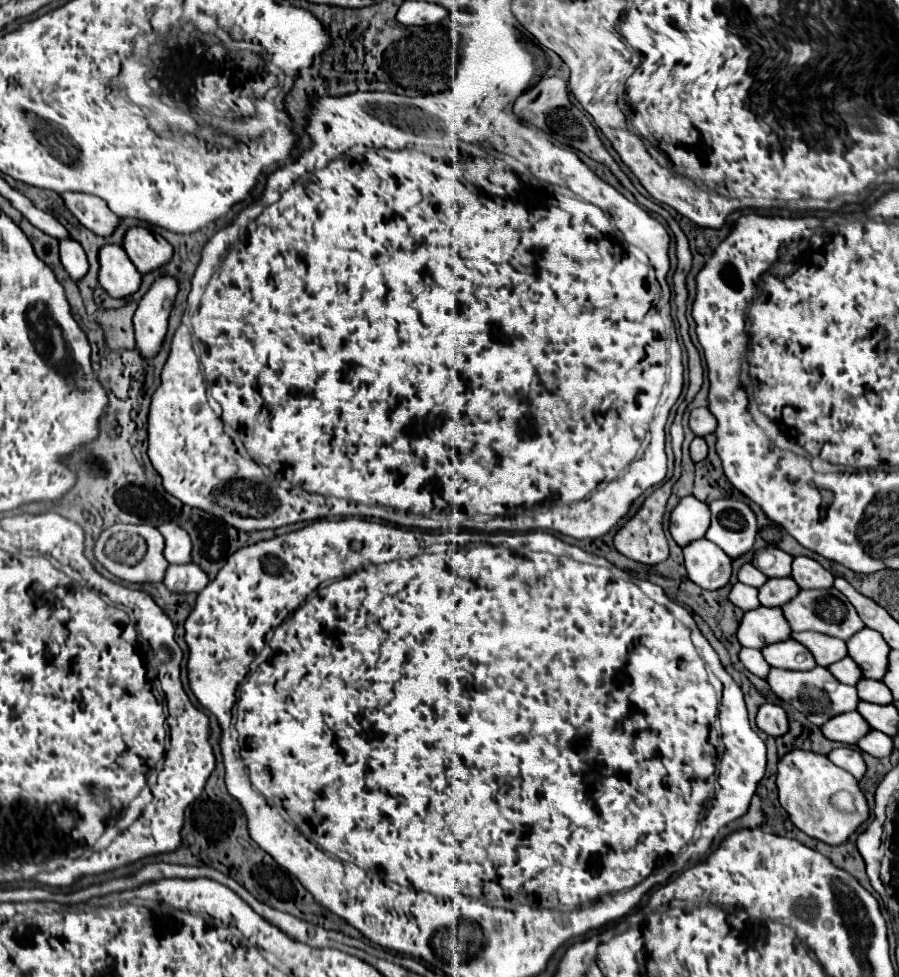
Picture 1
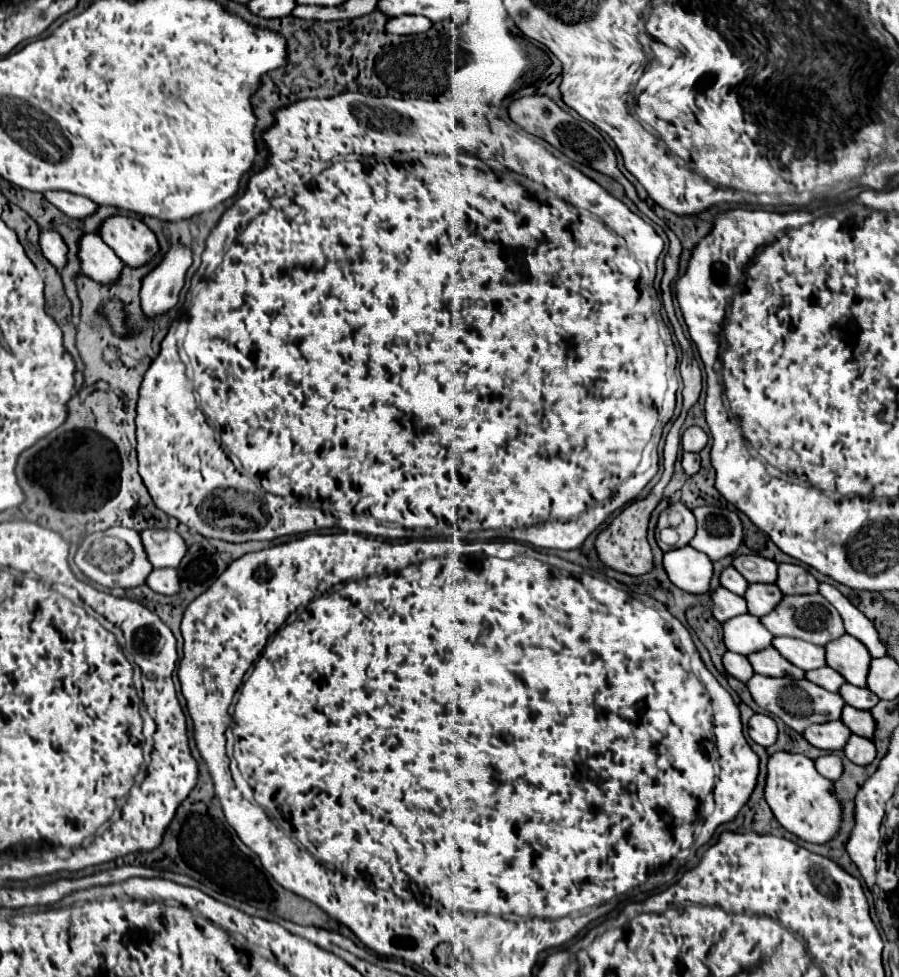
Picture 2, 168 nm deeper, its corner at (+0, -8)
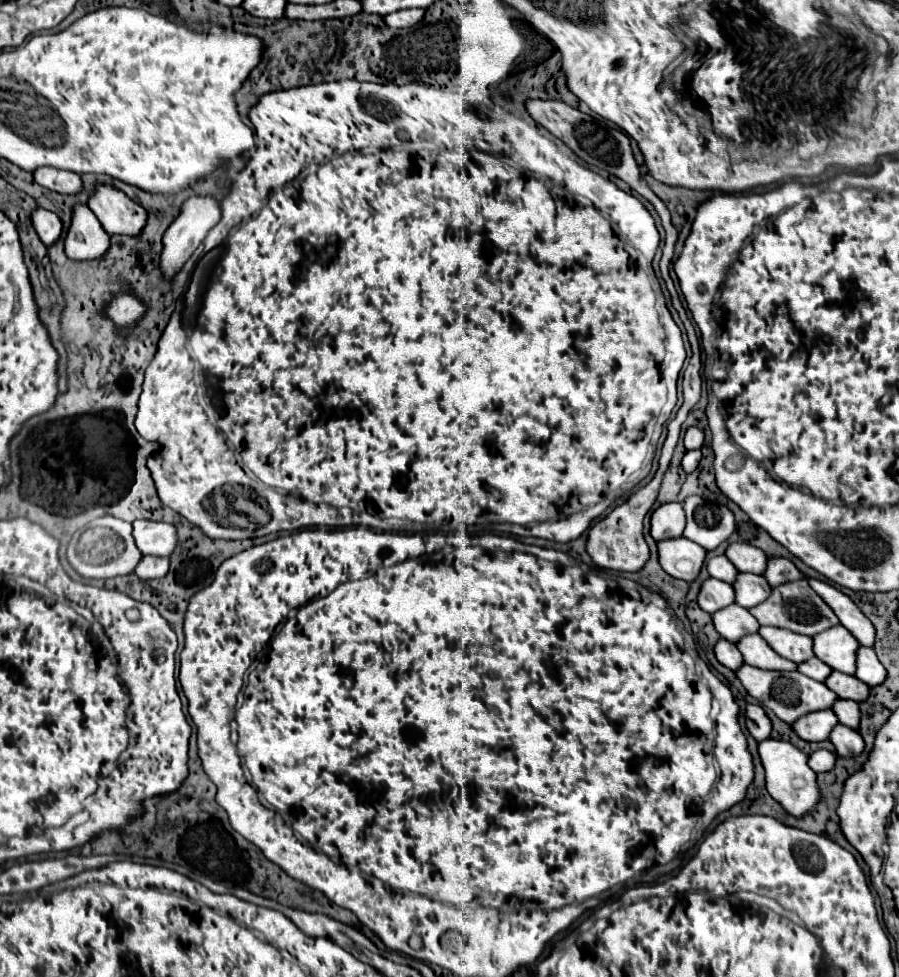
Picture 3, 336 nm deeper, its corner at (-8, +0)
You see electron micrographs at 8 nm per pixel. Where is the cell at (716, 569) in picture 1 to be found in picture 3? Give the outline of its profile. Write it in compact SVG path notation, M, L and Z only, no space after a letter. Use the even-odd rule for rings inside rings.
M669 538L657 542L657 554L661 568L679 580L693 582L703 568L705 548L687 538Z

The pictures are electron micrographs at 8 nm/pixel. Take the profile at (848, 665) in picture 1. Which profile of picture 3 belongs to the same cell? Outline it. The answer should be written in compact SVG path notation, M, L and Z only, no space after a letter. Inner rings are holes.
M809 658L809 660L801 662L801 664L797 664L797 670L799 670L801 674L813 678L813 680L819 680L819 682L825 682L825 678L827 678L829 672L831 672L831 668L829 668L825 662L817 660L817 658Z

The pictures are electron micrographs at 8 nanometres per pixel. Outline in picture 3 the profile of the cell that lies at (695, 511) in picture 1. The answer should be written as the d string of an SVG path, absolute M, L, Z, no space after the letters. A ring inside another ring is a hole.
M661 504L651 514L651 536L655 540L663 538L677 538L683 534L685 528L685 512L681 512L681 504Z

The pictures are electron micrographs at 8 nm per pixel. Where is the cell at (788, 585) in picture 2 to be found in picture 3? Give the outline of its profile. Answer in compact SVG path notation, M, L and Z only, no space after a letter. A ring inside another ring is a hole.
M767 558L767 568L765 568L763 576L769 582L769 586L777 586L777 584L783 584L783 582L803 578L803 574L787 558Z

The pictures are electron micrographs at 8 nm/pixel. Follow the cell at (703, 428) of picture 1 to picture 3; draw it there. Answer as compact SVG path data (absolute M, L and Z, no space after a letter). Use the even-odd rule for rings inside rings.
M689 428L685 432L685 438L683 438L683 444L687 450L699 450L703 446L703 440L705 440L705 434L703 430L699 428Z

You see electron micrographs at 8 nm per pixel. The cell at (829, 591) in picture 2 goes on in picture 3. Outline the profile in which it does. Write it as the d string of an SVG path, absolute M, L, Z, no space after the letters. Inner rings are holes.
M809 578L809 586L817 592L817 596L823 598L823 602L835 612L839 618L839 624L845 626L861 646L873 646L875 628L869 624L867 616L853 604L849 596L845 596L841 590L831 586L829 582L821 582L815 578Z

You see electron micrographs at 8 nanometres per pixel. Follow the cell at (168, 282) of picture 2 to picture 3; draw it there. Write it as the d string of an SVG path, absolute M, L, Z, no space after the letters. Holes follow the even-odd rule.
M191 196L189 200L183 202L179 216L169 226L169 230L165 232L165 238L163 238L165 248L163 248L163 256L161 256L161 270L165 272L167 278L173 278L181 270L181 266L195 252L195 248L205 240L207 232L219 222L219 218L221 218L221 208L213 196Z

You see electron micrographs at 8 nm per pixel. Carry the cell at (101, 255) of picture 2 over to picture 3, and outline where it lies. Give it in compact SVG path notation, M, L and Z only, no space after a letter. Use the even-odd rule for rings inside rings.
M75 204L71 226L65 236L65 254L71 260L93 260L109 248L109 234L101 228L89 206Z

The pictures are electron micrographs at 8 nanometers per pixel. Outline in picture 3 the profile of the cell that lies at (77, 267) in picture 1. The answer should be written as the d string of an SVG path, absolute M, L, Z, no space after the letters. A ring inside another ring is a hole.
M37 208L37 212L31 214L31 222L33 222L33 228L35 228L37 236L41 238L41 242L45 246L53 244L53 240L59 238L61 228L63 228L57 214L53 214L49 210L43 210L43 208Z

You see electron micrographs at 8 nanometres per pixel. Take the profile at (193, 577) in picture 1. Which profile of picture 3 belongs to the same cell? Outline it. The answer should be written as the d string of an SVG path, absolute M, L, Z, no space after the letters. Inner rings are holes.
M141 556L139 564L135 566L135 574L143 580L163 578L167 570L169 570L169 560L161 556Z

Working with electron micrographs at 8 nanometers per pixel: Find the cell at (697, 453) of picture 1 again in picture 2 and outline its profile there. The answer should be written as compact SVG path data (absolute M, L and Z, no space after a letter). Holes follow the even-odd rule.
M685 452L685 454L683 454L683 470L685 470L685 474L691 476L691 474L699 472L699 468L701 468L701 458L699 458L699 454Z

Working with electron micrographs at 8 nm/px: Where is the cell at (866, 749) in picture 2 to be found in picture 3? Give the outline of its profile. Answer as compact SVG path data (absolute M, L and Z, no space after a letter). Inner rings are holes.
M837 724L831 734L829 734L829 742L835 746L835 754L839 756L857 756L863 752L863 738L857 736L857 730L845 728L841 724Z

